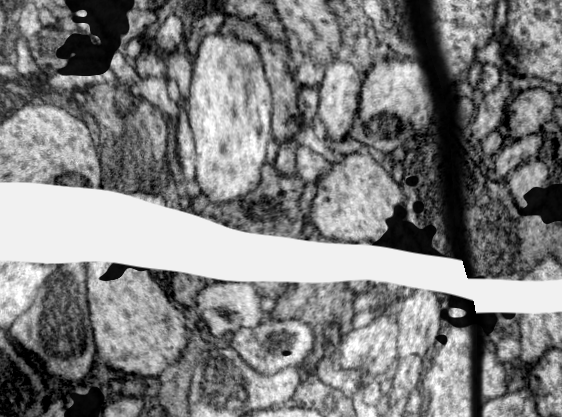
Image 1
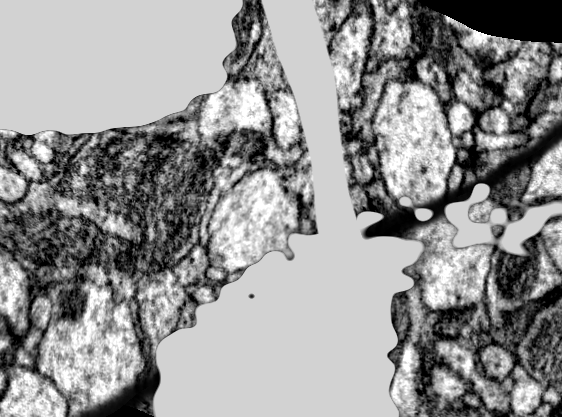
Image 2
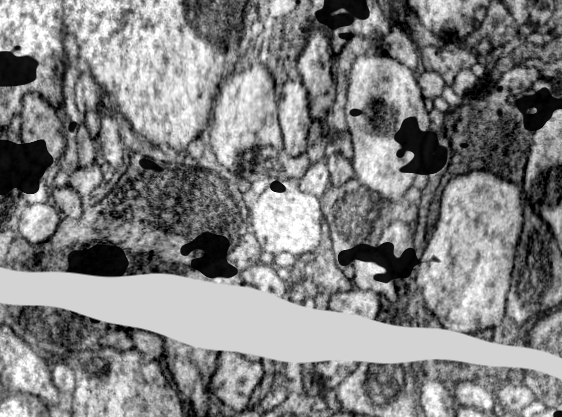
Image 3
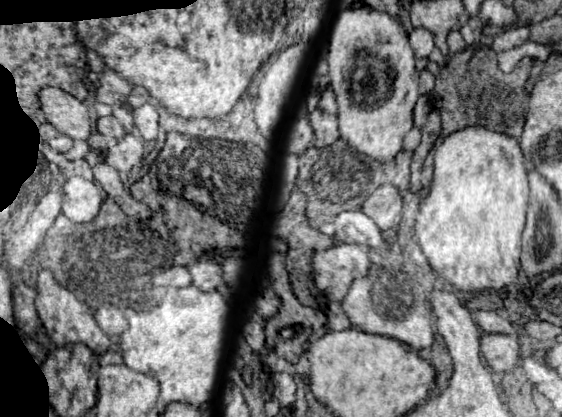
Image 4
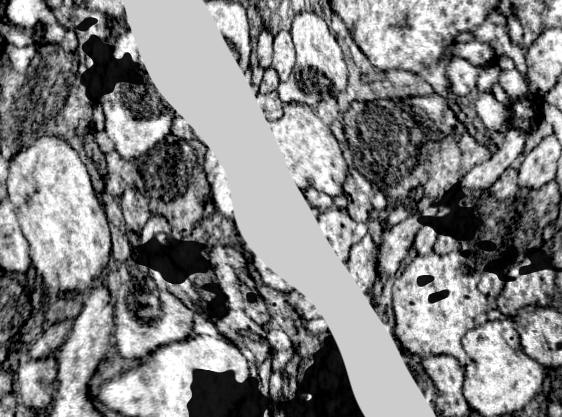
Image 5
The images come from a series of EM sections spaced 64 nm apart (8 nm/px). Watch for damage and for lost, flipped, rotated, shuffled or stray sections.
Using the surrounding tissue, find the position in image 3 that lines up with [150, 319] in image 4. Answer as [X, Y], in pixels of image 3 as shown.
[99, 381]

